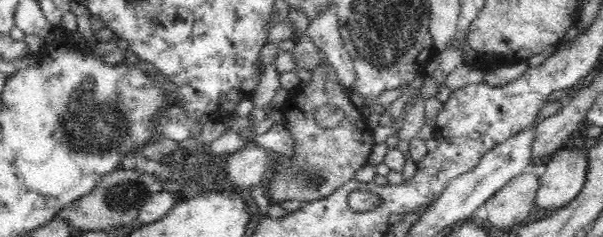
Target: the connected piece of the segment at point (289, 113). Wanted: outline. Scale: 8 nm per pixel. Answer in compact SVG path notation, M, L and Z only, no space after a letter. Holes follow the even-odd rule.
M322 64L310 72L311 82L299 82L288 92L281 107L282 117L289 123L290 136L294 139L296 159L281 160L275 173L271 174L267 186L272 203L294 199L304 203L335 193L345 183L355 181L355 173L368 162L375 145L373 128L367 123L367 117L360 108L351 102L348 90L339 83L331 64ZM329 103L343 109L344 118L337 127L324 129L315 122L315 115L321 105Z

